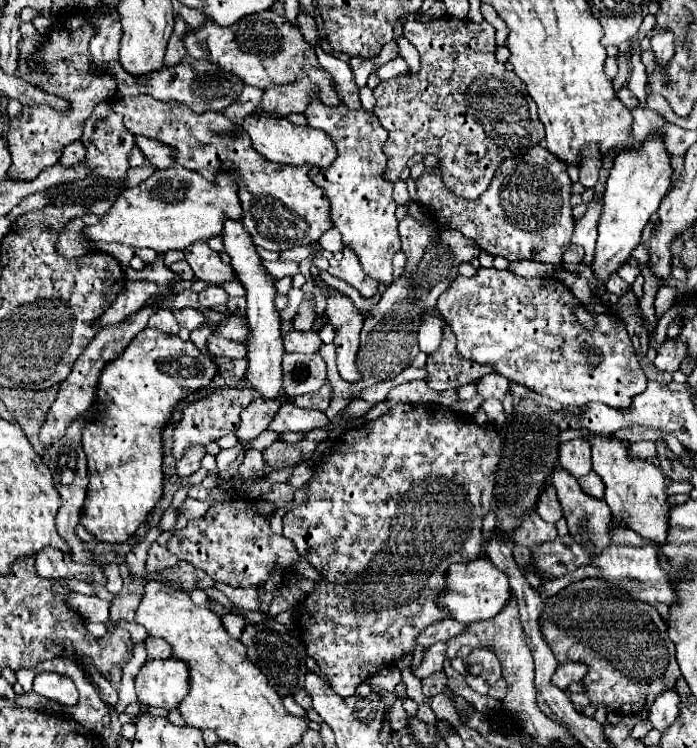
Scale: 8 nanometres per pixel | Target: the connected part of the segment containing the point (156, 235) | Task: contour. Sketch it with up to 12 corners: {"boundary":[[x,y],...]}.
{"boundary":[[175,164],[85,226],[91,242],[159,254],[241,220],[229,174]]}

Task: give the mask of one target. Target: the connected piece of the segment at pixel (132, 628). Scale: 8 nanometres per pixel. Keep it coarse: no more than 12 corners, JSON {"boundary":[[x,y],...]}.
{"boundary":[[121,622],[131,634],[131,642],[139,644],[147,638],[147,630],[141,624]]}

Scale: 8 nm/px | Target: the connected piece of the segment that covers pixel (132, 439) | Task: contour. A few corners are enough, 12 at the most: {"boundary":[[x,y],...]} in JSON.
{"boundary":[[143,328],[83,422],[81,524],[125,542],[163,494],[161,428],[217,366]]}

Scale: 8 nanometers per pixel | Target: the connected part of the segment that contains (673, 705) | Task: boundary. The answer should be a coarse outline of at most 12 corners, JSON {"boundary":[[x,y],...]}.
{"boundary":[[663,692],[649,710],[659,732],[679,716],[679,696]]}

